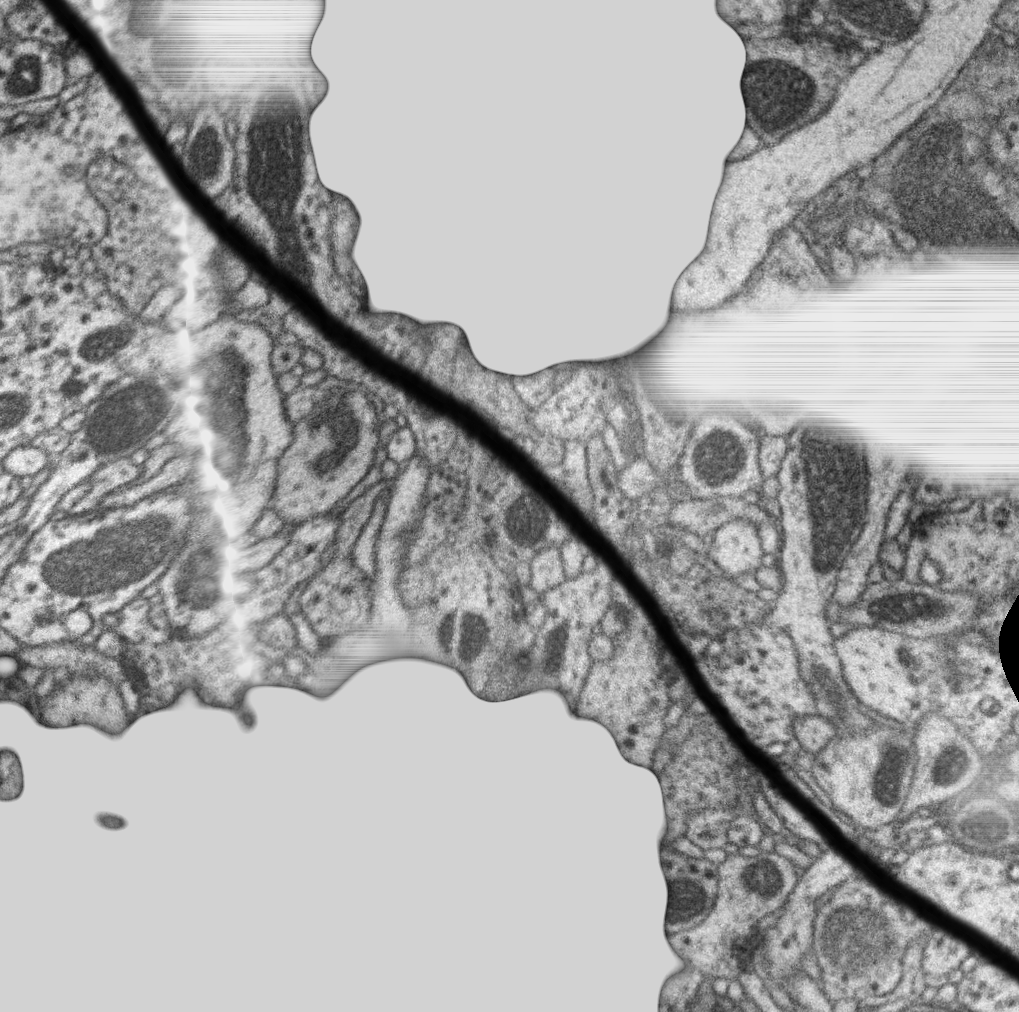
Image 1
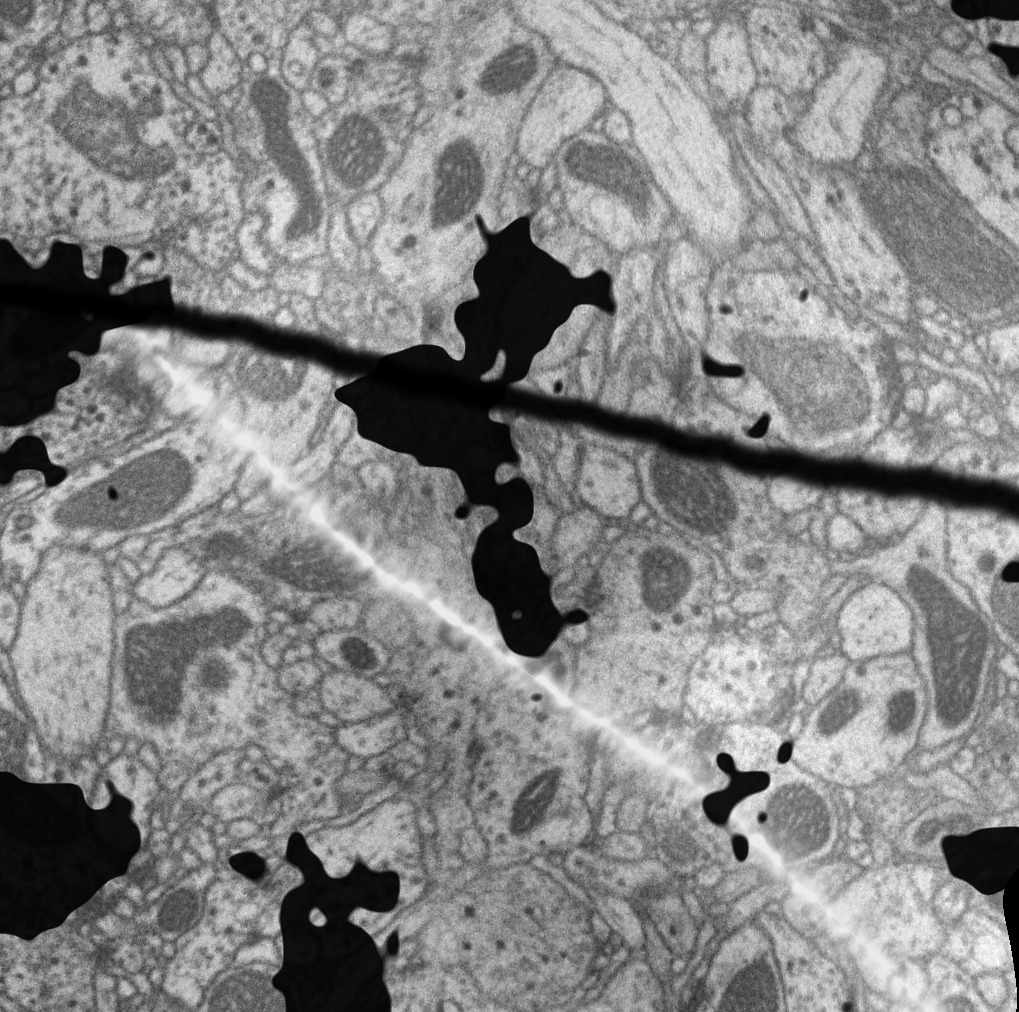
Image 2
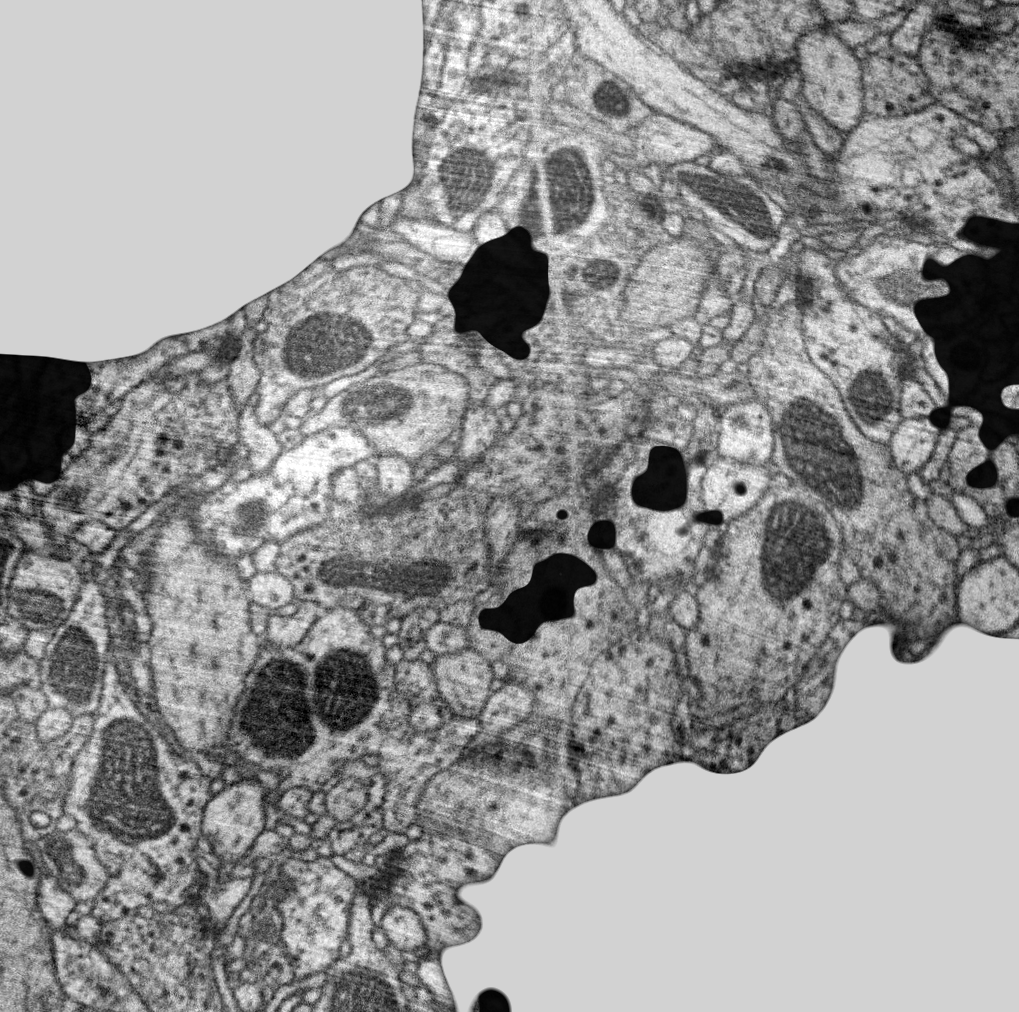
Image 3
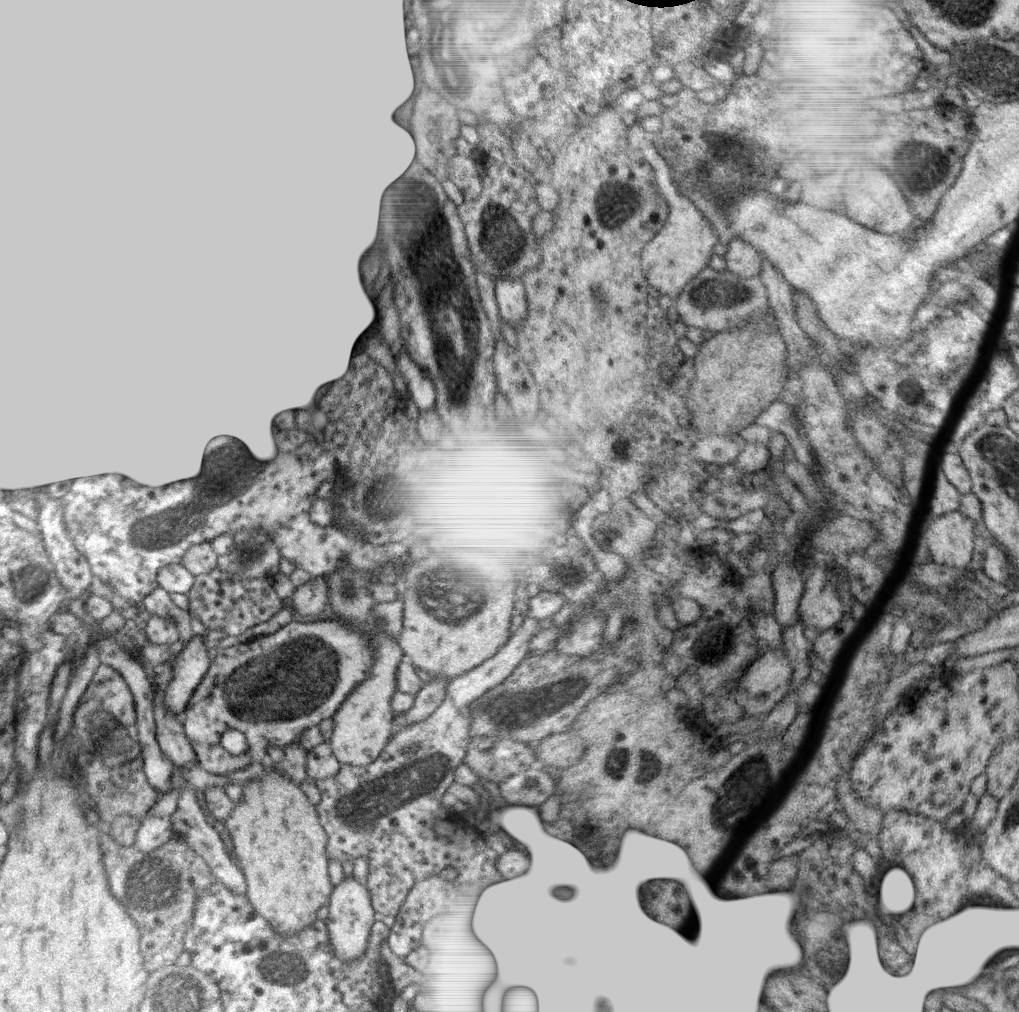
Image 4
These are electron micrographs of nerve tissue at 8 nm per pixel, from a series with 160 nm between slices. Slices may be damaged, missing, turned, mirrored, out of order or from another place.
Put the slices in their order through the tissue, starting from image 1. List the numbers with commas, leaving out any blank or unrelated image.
1, 4, 2, 3

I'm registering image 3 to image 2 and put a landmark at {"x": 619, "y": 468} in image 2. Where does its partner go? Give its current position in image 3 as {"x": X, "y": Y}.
{"x": 754, "y": 430}

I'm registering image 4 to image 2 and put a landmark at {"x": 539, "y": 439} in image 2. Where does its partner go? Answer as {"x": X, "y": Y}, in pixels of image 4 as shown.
{"x": 757, "y": 569}

